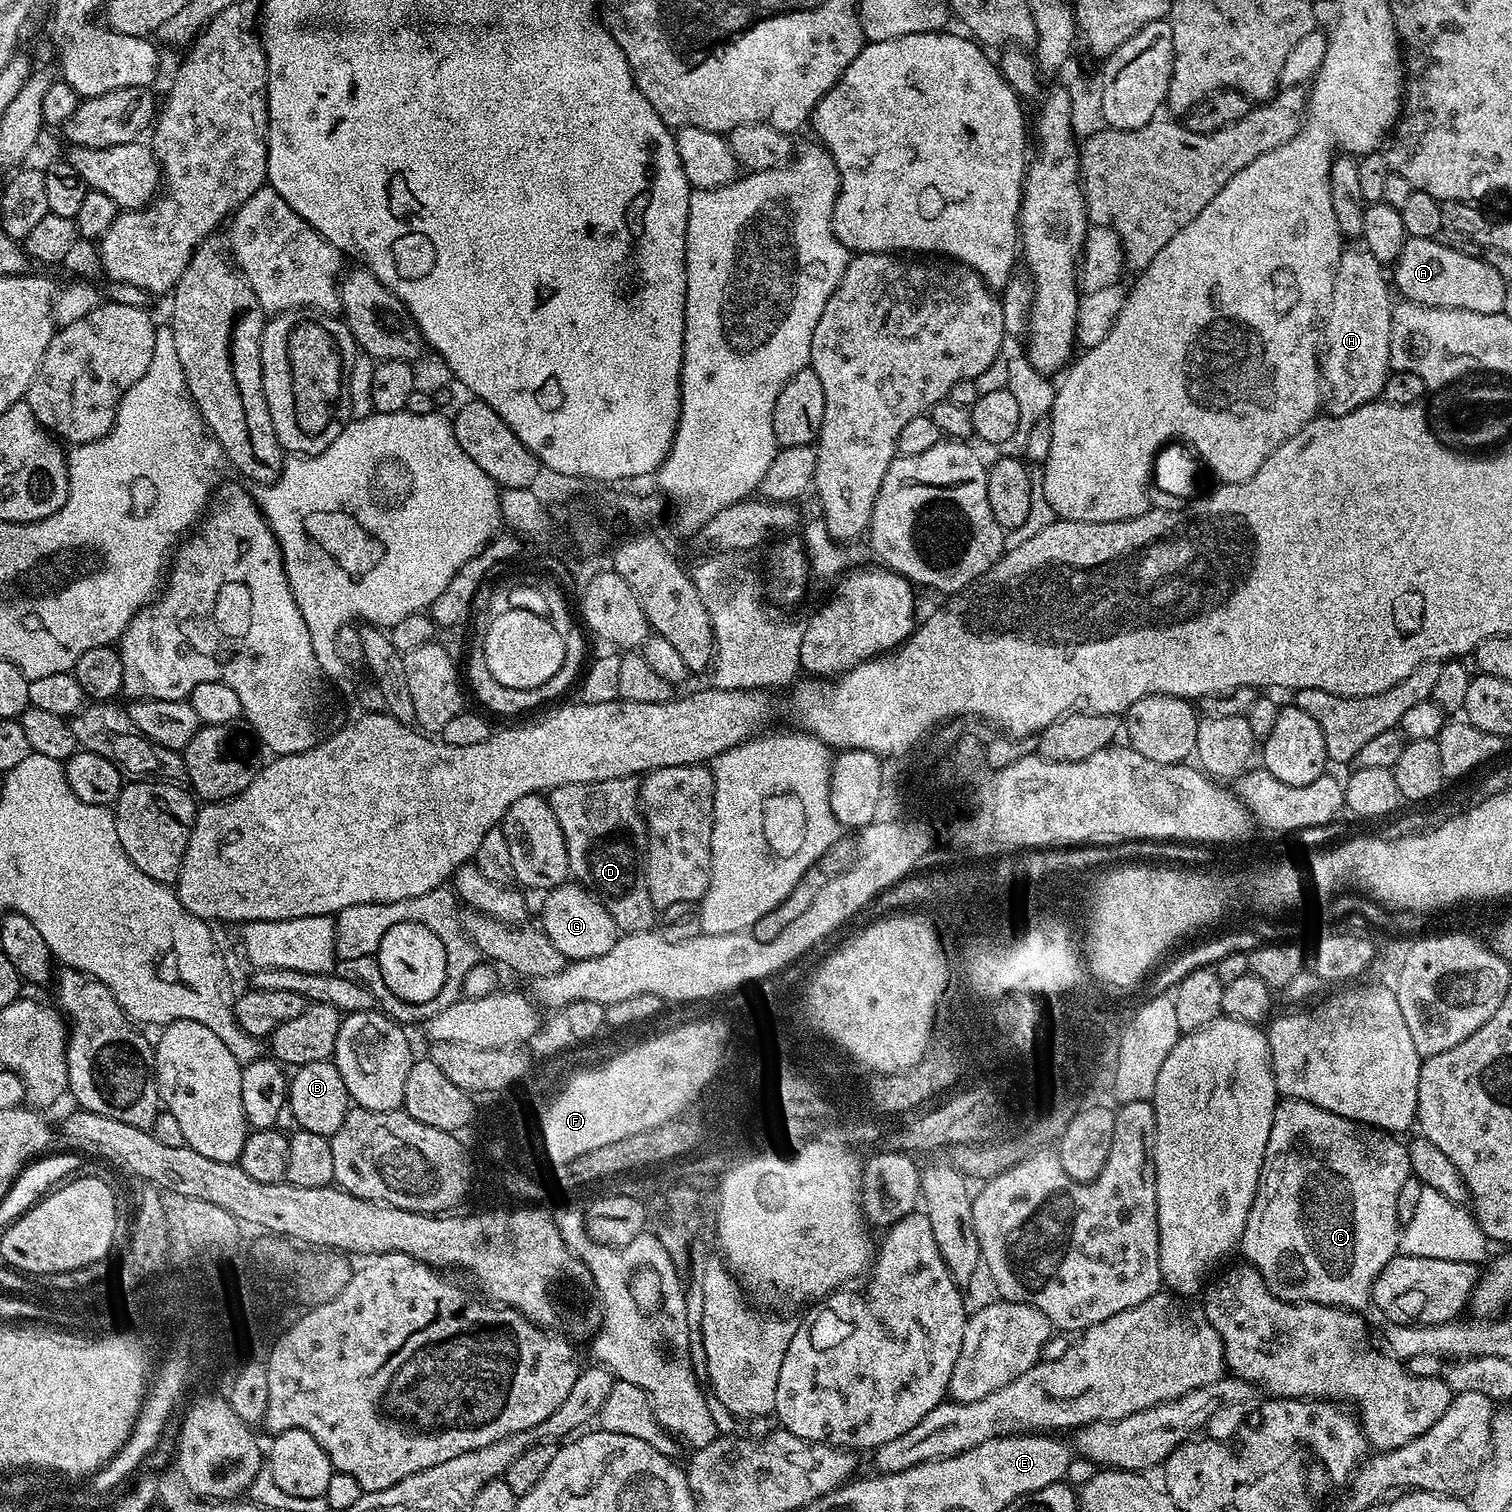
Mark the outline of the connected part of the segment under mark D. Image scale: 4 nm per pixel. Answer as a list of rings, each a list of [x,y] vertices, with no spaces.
[[[627,776],[621,780],[607,780],[606,782],[594,782],[593,784],[563,784],[562,786],[551,789],[551,791],[547,793],[546,799],[549,806],[554,810],[554,818],[558,818],[558,826],[562,826],[562,834],[566,842],[566,854],[569,858],[574,857],[574,863],[570,868],[571,875],[604,903],[606,910],[610,914],[610,918],[614,918],[617,929],[619,929],[621,933],[653,931],[658,924],[658,909],[656,909],[654,902],[650,898],[648,875],[644,872],[646,863],[646,829],[644,827],[642,809],[639,805],[640,784],[638,783],[637,777]]]

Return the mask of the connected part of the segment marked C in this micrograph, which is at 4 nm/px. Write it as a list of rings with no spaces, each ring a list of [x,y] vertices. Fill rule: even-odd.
[[[1284,1098],[1277,1103],[1274,1122],[1270,1126],[1270,1142],[1266,1142],[1266,1154],[1258,1190],[1250,1214],[1246,1218],[1246,1230],[1238,1245],[1239,1251],[1244,1251],[1244,1256],[1248,1259],[1245,1261],[1251,1267],[1258,1269],[1275,1296],[1291,1304],[1329,1304],[1335,1308],[1353,1310],[1364,1310],[1364,1307],[1369,1307],[1373,1282],[1378,1278],[1380,1271],[1391,1262],[1393,1256],[1397,1255],[1400,1247],[1402,1225],[1398,1218],[1398,1194],[1412,1175],[1407,1147],[1396,1140],[1399,1139],[1395,1135],[1367,1124],[1359,1124],[1357,1120],[1339,1116],[1330,1110],[1322,1110],[1305,1100]]]

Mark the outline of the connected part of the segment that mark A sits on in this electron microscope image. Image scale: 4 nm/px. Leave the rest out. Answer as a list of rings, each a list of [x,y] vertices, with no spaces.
[[[1436,238],[1405,239],[1404,248],[1394,265],[1395,291],[1400,291],[1405,301],[1425,304],[1431,308],[1470,310],[1474,314],[1503,312],[1506,286],[1502,282],[1502,274],[1498,274],[1498,270],[1494,270],[1487,259],[1479,260],[1468,252],[1459,252],[1448,244],[1439,244],[1440,242]]]

